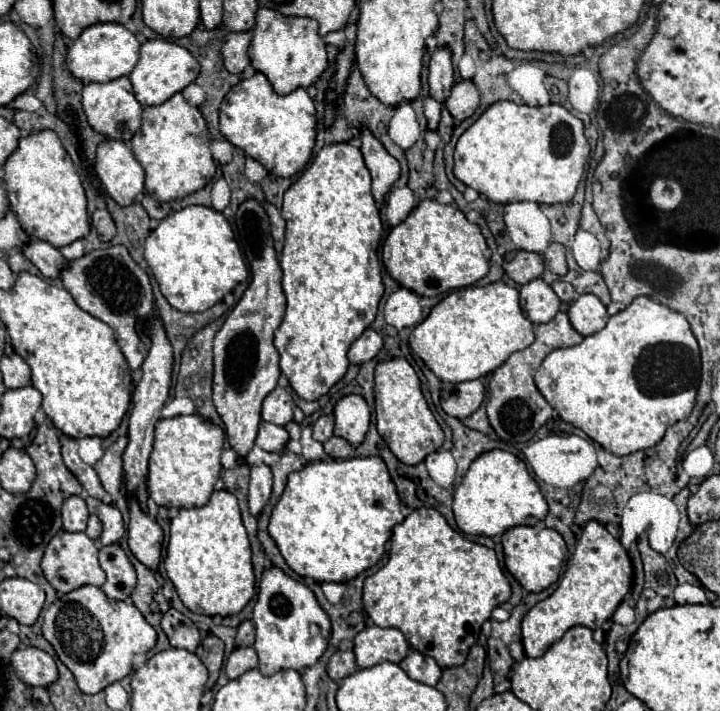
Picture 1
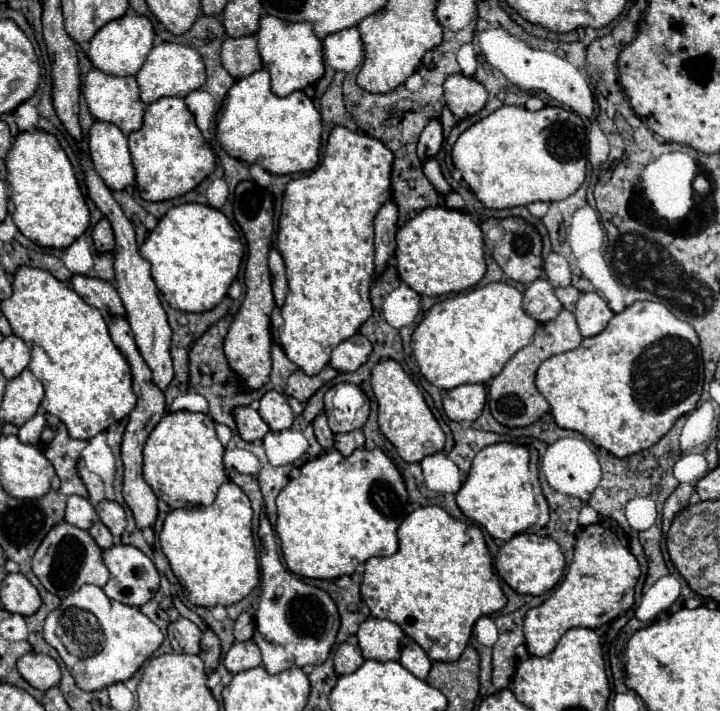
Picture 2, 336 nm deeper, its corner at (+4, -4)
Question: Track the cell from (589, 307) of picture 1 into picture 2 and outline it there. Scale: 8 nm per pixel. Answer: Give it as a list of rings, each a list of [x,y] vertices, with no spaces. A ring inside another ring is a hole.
[[[596,292],[580,294],[574,314],[578,320],[578,330],[586,338],[600,334],[606,328],[606,324],[610,322],[610,318],[614,316],[614,312],[608,308],[606,300]]]

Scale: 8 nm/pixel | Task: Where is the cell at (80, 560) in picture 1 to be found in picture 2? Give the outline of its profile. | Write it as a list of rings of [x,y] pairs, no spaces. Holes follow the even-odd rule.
[[[64,522],[56,524],[38,546],[32,558],[32,572],[48,592],[60,598],[70,596],[84,584],[96,584],[102,588],[110,578],[110,572],[102,560],[102,550],[98,548],[98,544],[94,544],[94,538],[86,530]]]

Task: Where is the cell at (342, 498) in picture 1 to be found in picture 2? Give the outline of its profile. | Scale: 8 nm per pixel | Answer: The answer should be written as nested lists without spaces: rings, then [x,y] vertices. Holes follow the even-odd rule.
[[[330,450],[314,460],[308,460],[300,468],[300,476],[290,480],[276,498],[278,522],[276,532],[286,566],[290,572],[302,578],[334,580],[344,574],[354,574],[358,564],[364,564],[372,556],[392,556],[398,550],[396,530],[410,512],[408,492],[404,478],[392,460],[380,450],[354,450],[350,456],[342,456],[338,450]]]

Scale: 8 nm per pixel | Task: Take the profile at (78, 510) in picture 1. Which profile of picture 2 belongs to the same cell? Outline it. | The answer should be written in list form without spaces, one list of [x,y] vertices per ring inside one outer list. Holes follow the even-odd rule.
[[[70,496],[68,506],[66,506],[66,522],[74,524],[82,530],[88,530],[94,522],[98,522],[98,516],[96,516],[90,500],[86,500],[82,496]]]

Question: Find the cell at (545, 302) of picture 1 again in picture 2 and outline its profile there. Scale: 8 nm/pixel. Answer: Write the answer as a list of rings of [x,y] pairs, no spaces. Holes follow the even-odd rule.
[[[534,280],[524,292],[524,310],[538,322],[548,322],[562,310],[560,300],[554,294],[554,286],[548,280]]]

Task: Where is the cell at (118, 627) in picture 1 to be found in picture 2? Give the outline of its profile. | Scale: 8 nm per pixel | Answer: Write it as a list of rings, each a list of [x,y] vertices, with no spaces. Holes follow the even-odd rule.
[[[84,584],[78,592],[66,596],[44,622],[44,640],[54,646],[68,672],[82,690],[108,688],[114,682],[128,680],[162,644],[160,628],[136,606],[110,600],[102,588]]]

